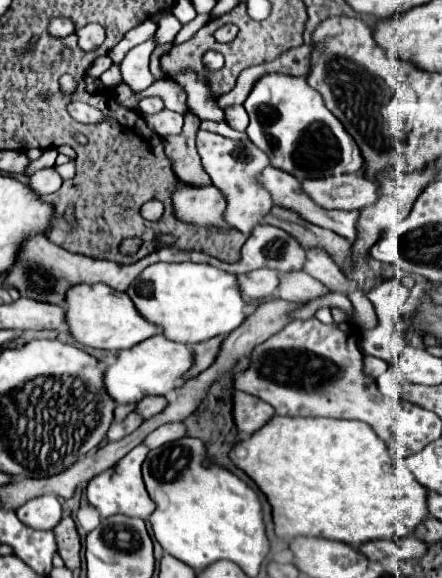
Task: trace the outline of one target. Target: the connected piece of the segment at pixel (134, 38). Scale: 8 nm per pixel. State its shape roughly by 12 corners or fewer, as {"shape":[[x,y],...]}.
{"shape":[[151,19],[143,21],[123,37],[109,53],[115,63],[135,45],[155,33],[157,25]]}

